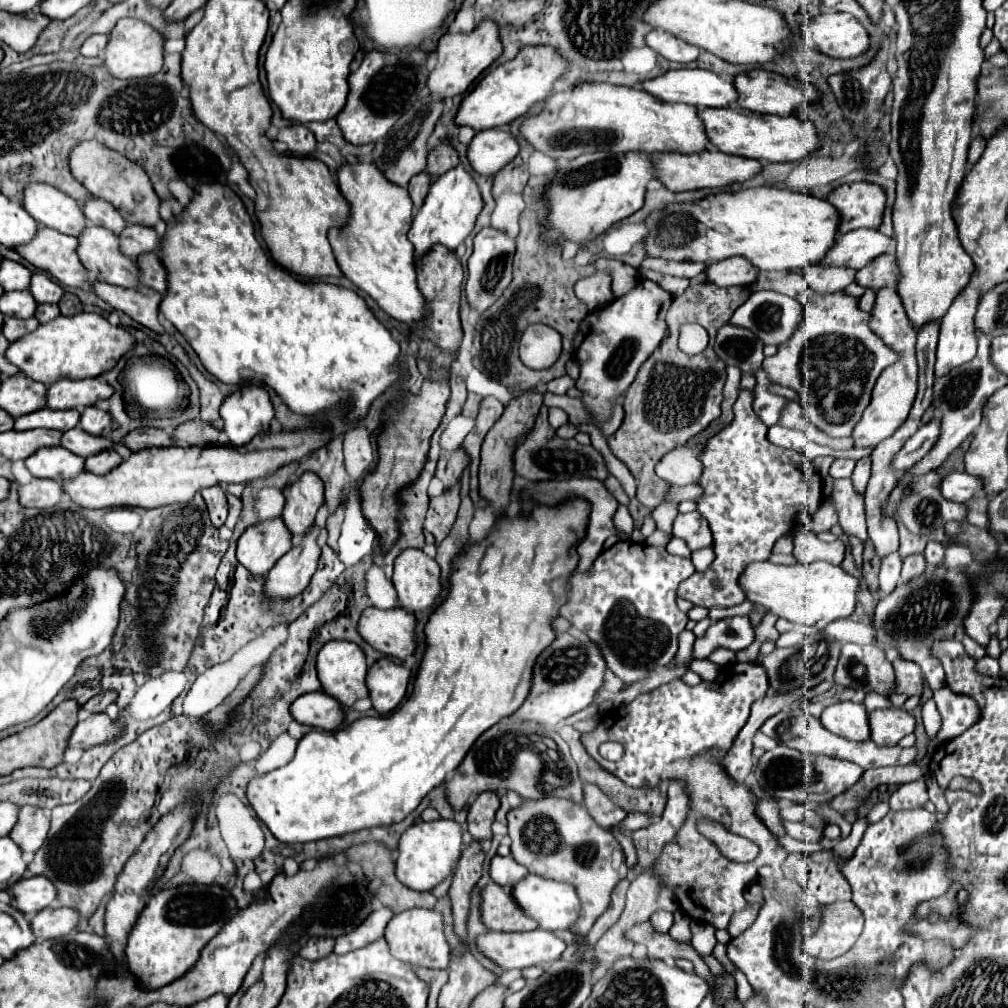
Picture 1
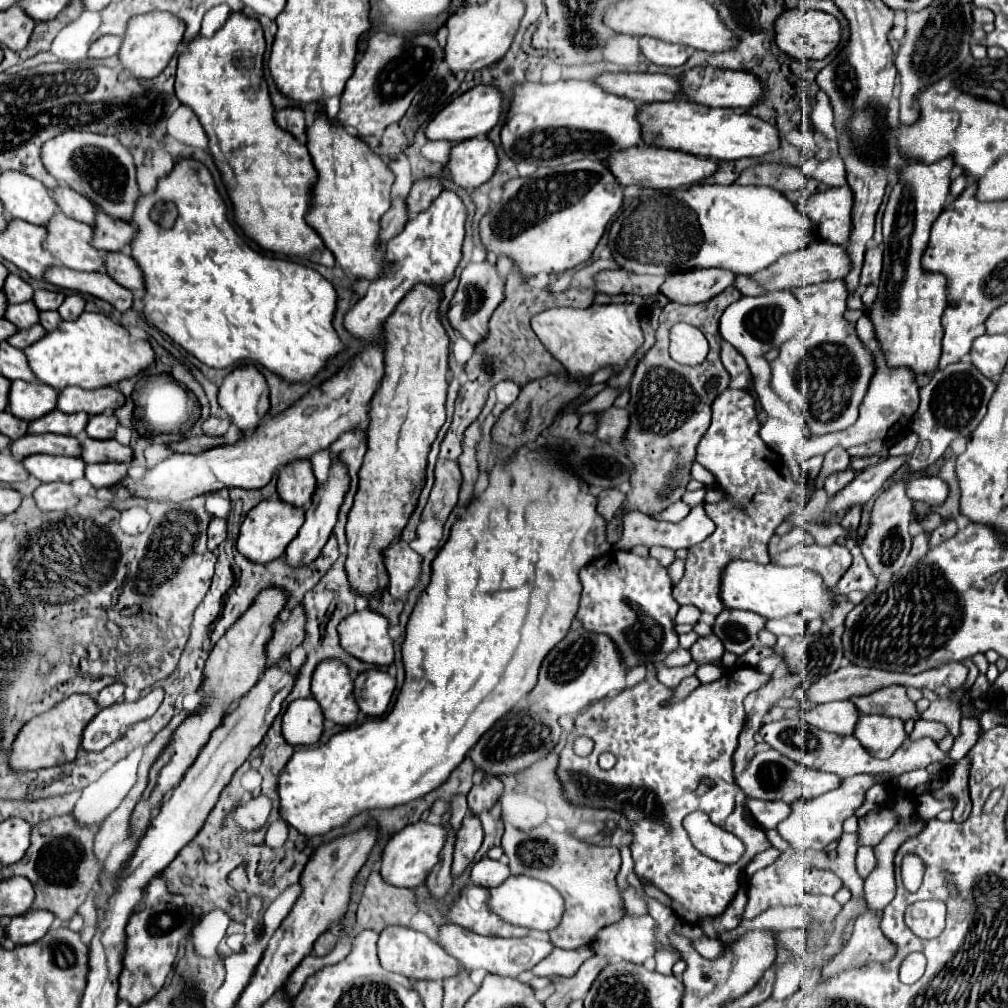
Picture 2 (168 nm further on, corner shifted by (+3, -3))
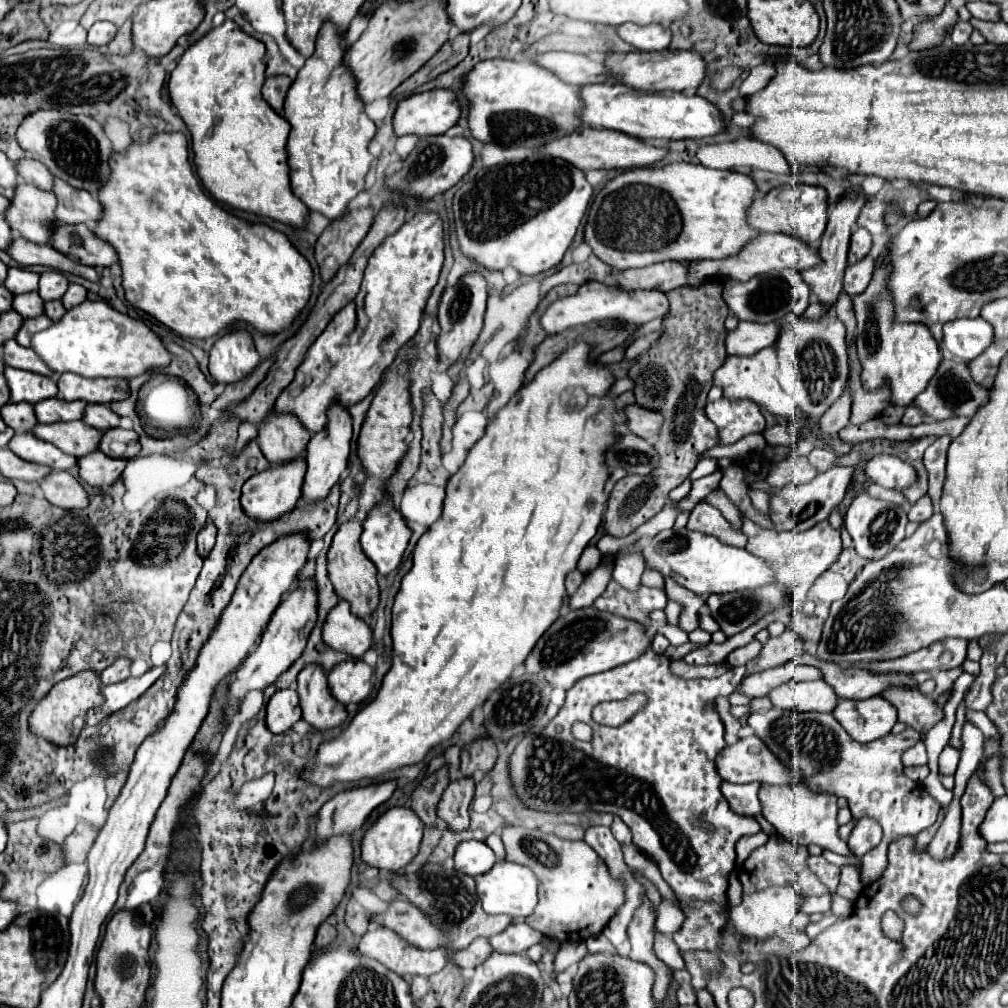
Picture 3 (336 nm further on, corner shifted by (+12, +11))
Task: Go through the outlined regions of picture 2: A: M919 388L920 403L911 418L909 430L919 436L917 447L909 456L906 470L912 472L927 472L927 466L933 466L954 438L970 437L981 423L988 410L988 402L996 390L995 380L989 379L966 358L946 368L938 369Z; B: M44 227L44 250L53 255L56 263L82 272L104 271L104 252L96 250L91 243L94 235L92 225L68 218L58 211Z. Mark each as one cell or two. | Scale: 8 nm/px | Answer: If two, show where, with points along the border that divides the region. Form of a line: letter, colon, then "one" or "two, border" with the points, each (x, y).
A: one
B: one

